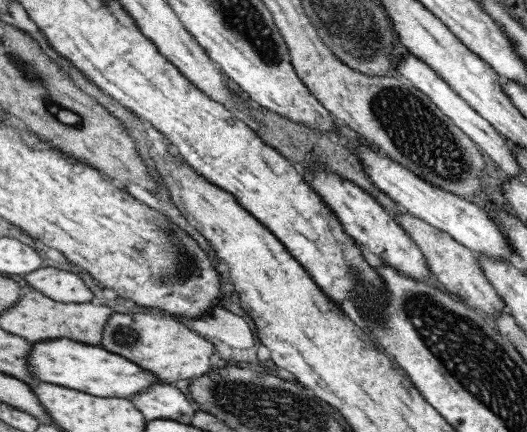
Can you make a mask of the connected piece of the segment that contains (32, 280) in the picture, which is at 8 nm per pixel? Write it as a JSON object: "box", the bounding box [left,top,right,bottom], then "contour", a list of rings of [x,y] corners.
{"box":[23,267,95,303],"contour":[[[40,267],[23,277],[27,285],[59,303],[95,302],[93,294],[73,273],[53,267]]]}

